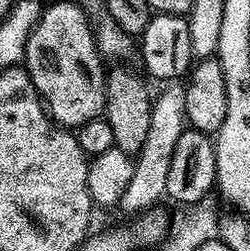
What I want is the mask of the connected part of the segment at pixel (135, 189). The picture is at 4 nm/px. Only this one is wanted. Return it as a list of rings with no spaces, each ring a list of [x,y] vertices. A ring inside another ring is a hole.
[[[165,86],[161,93],[156,93],[151,110],[151,126],[147,129],[147,139],[140,151],[135,154],[131,182],[119,205],[120,211],[140,214],[162,203],[167,190],[167,173],[171,171],[171,154],[175,154],[175,142],[179,134],[187,131],[185,119],[185,89],[181,86]]]

